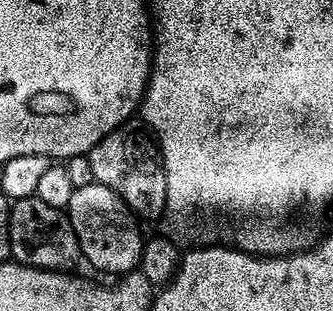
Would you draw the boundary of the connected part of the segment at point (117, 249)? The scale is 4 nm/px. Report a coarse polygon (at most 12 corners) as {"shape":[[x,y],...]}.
{"shape":[[77,187],[65,214],[80,256],[115,277],[140,266],[145,235],[113,189]]}

